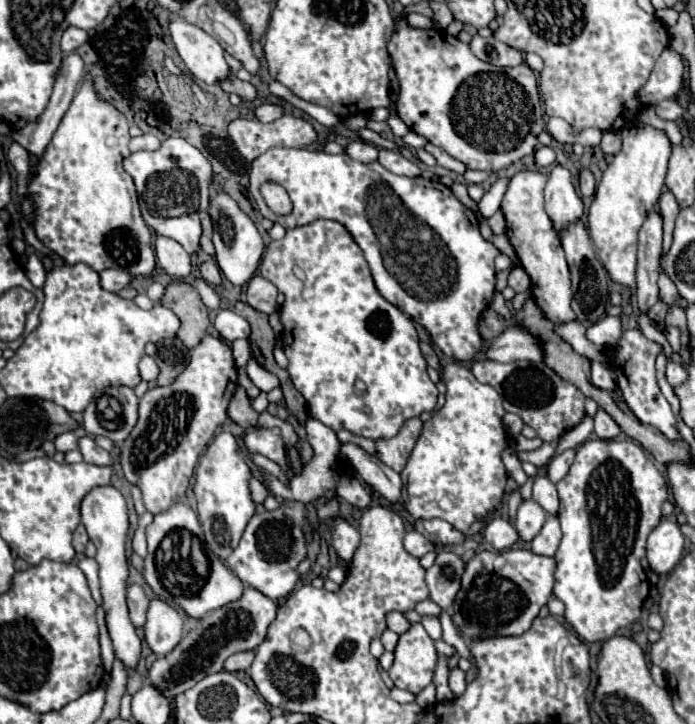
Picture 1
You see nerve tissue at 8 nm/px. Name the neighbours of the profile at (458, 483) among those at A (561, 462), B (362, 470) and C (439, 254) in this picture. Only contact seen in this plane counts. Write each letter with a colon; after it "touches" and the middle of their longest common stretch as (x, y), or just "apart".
A: apart
B: touches (401, 487)
C: touches (460, 361)

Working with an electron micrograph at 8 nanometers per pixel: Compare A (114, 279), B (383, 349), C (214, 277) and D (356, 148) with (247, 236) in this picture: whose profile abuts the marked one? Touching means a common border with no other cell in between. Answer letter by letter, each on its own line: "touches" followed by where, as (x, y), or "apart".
A: apart
B: touches (260, 259)
C: touches (217, 265)
D: apart

